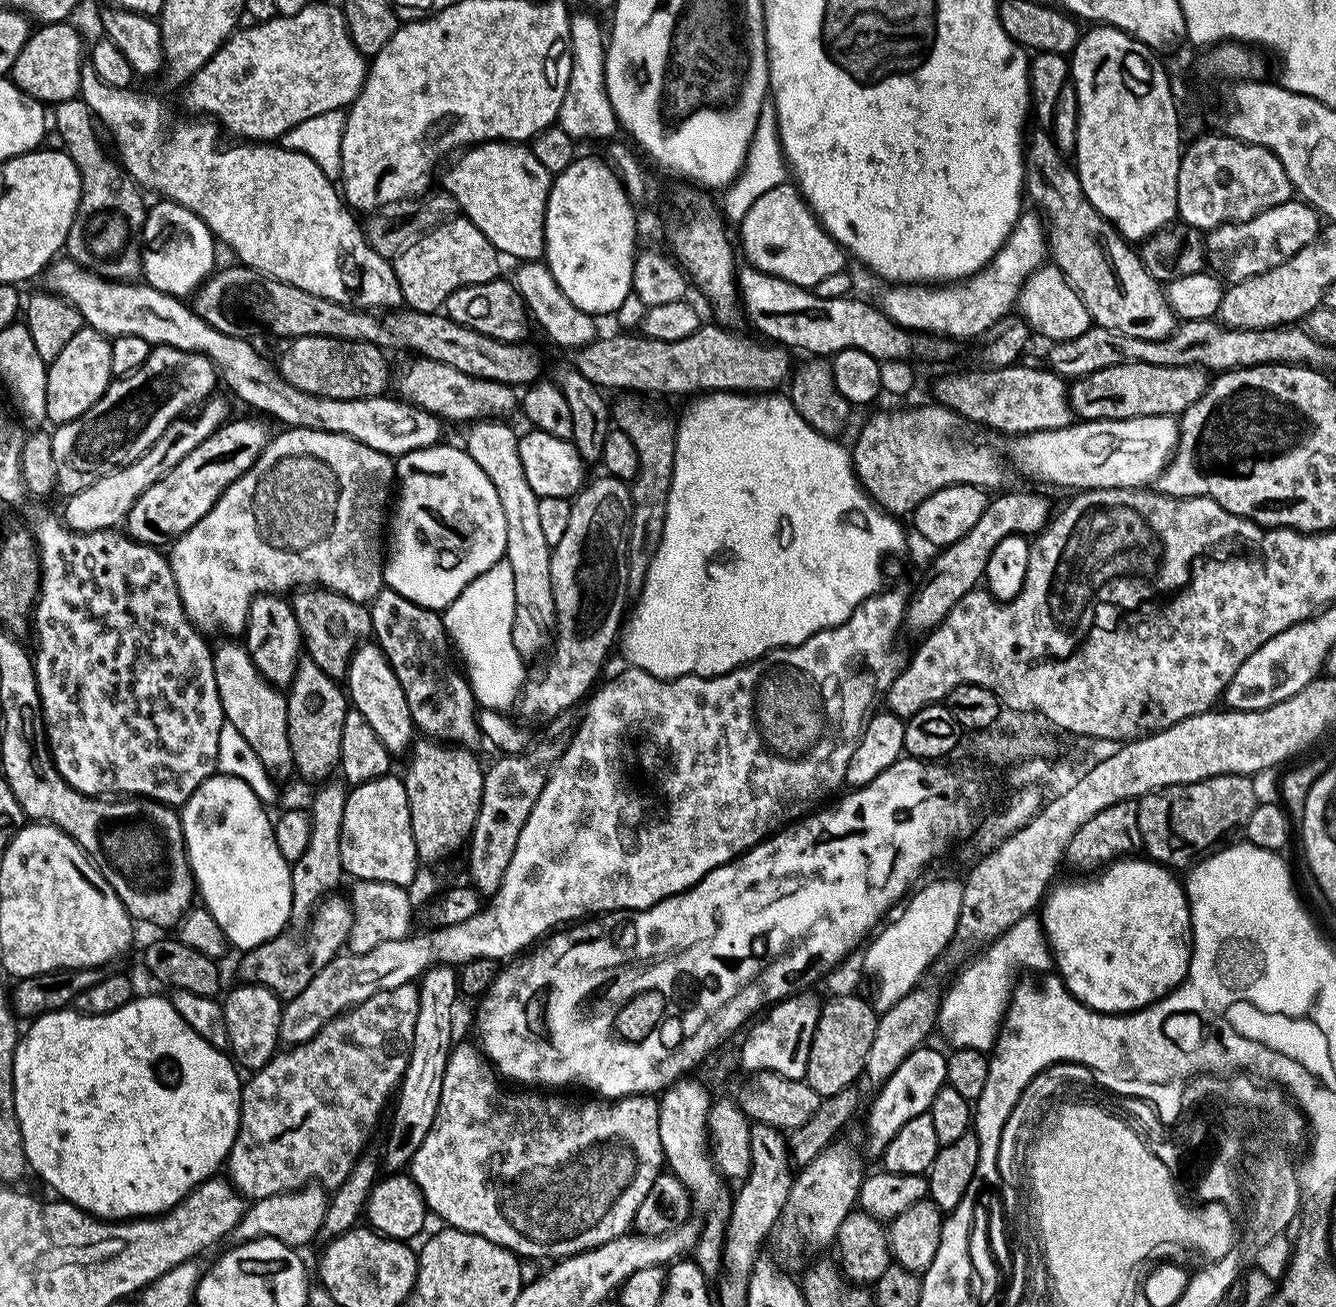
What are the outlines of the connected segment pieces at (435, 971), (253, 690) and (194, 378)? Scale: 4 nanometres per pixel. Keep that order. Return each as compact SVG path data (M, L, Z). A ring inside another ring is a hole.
M436 965L423 973L418 981L419 1008L415 1020L415 1034L412 1039L411 1054L407 1068L396 1092L396 1104L384 1144L380 1154L383 1169L395 1173L405 1169L419 1146L430 1132L437 1117L438 1103L442 1094L442 1077L449 1060L451 1045L446 1038L454 1034L454 1004L460 996L459 975L451 965Z
M240 642L215 645L212 661L216 667L218 698L222 702L224 719L246 738L254 750L256 763L271 780L293 779L292 751L288 737L288 697L254 666L247 647Z
M161 344L153 347L148 355L148 364L150 367L147 370L139 368L125 376L115 377L102 398L98 398L86 414L55 425L52 432L55 487L59 491L61 488L65 497L78 494L100 476L107 476L125 464L133 464L160 437L161 429L152 428L151 416L179 420L187 413L184 412L187 408L203 405L217 391L212 379L215 376L217 379L218 369L199 352L187 352Z

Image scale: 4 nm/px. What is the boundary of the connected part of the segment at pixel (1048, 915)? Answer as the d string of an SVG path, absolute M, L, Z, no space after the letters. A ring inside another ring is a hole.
M1121 858L1105 867L1099 874L1091 878L1080 878L1077 884L1064 884L1061 888L1053 887L1042 901L1042 923L1044 935L1054 957L1054 968L1064 985L1072 991L1072 996L1078 998L1088 1008L1105 1014L1123 1014L1137 1012L1157 1000L1163 1000L1169 992L1180 987L1186 978L1192 957L1192 912L1188 908L1188 893L1185 885L1175 880L1173 873L1162 864L1152 859Z

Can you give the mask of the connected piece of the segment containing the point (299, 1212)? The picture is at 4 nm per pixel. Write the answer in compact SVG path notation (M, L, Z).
M313 1182L296 1189L295 1192L274 1194L270 1198L249 1203L245 1207L238 1226L230 1233L231 1239L243 1242L260 1240L263 1236L269 1236L288 1245L289 1248L303 1249L303 1244L317 1239L323 1218L326 1217L329 1197L329 1193L319 1183Z

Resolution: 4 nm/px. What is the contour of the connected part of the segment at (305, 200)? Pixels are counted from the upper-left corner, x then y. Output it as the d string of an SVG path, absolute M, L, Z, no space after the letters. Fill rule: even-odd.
M86 62L80 71L80 94L79 99L86 102L86 106L91 110L93 117L101 125L112 131L112 136L116 139L118 147L124 151L124 156L128 159L130 167L136 171L137 185L143 186L145 189L153 188L165 200L172 200L175 204L186 206L186 210L190 210L198 218L202 218L202 222L212 231L213 237L218 238L221 245L224 244L237 256L239 263L245 268L253 268L255 272L259 272L265 278L281 280L290 286L298 286L298 290L306 290L306 294L314 294L318 298L326 298L330 302L338 302L346 304L350 308L363 308L365 310L396 310L404 304L402 298L402 290L398 286L398 278L396 277L396 269L393 261L381 256L378 252L371 248L370 242L367 240L365 233L362 231L361 225L356 225L357 217L354 215L353 209L344 203L341 193L338 191L337 185L334 183L333 177L327 176L322 170L322 166L318 166L318 162L314 162L314 158L310 158L301 152L295 152L289 148L281 146L276 142L236 142L233 148L223 148L220 145L220 136L222 137L222 129L215 119L212 118L192 118L196 120L180 120L172 129L169 130L168 136L164 136L164 104L156 96L143 96L140 92L132 92L131 87L119 88L118 86L110 86L106 82L102 82L102 78L98 78L98 74L94 74L94 66L90 62Z

